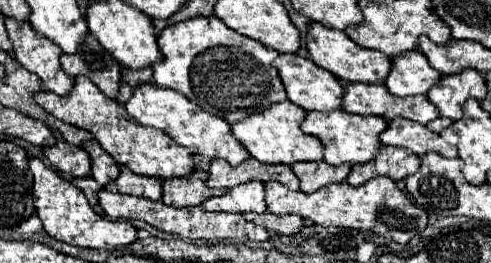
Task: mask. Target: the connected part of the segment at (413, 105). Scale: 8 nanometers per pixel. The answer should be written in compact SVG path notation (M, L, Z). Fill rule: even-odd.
M364 83L346 85L342 109L348 113L380 115L386 121L404 117L418 121L422 125L428 125L440 115L436 105L432 105L426 95L396 97L384 85L364 85Z

